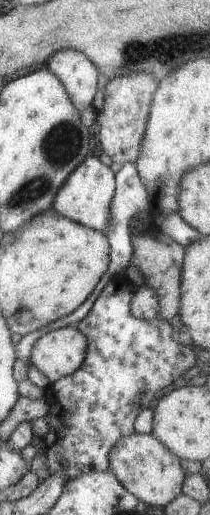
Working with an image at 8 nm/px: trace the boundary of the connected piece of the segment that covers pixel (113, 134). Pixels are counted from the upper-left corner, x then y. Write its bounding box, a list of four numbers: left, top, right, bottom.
[97,72,160,164]

